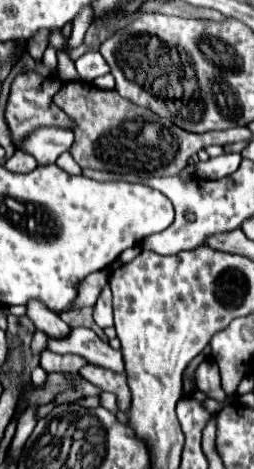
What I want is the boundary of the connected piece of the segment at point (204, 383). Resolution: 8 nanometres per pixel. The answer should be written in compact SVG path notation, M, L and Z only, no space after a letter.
M203 361L195 371L195 379L197 379L197 389L205 391L213 399L219 399L219 401L225 399L225 391L221 389L219 367L215 365L215 361Z

